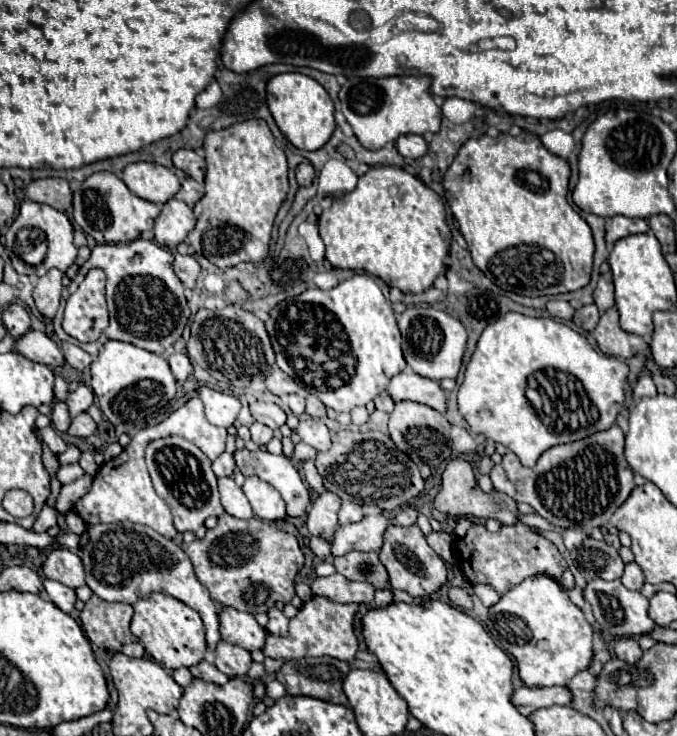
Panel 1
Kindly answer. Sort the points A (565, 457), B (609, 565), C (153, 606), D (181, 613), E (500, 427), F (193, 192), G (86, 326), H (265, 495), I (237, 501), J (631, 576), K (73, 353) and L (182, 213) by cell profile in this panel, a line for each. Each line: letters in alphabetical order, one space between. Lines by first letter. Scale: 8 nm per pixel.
A
B
C D
E
F
G
H
I
J
K
L

